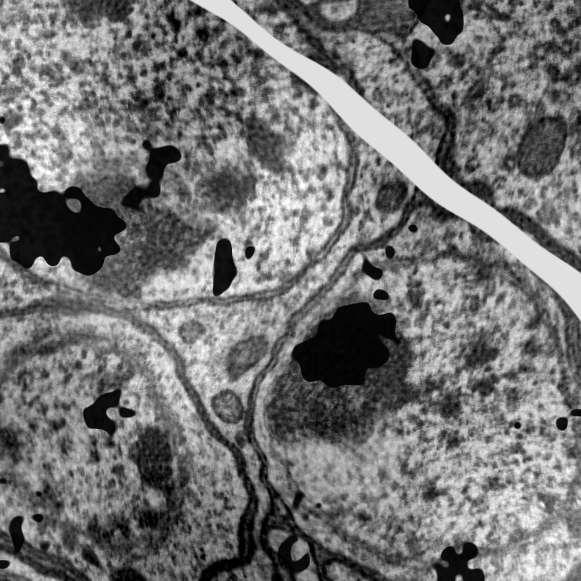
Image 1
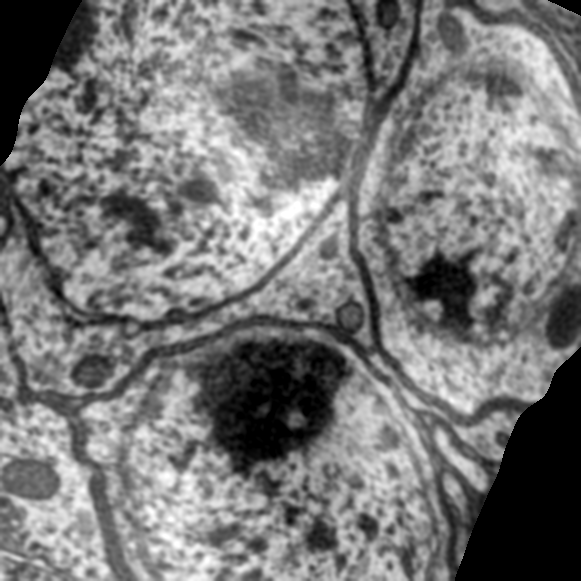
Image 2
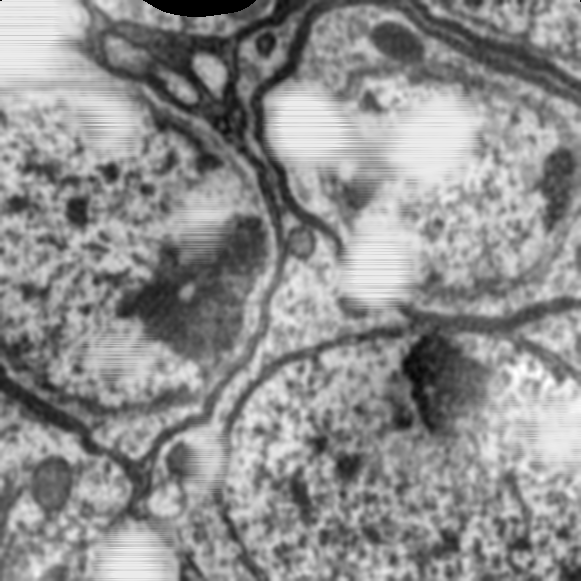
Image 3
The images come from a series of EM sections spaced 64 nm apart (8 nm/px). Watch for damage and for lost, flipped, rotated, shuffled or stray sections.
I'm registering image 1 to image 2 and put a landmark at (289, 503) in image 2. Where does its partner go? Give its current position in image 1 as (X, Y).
(437, 407)

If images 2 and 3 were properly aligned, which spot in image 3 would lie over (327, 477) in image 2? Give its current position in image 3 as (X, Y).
(142, 220)

